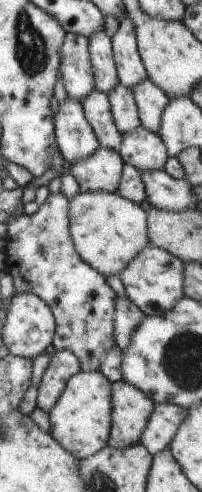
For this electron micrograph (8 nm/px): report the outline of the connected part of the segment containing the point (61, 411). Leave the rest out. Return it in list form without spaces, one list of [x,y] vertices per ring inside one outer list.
[[[80,370],[68,379],[62,395],[49,413],[51,436],[76,459],[86,459],[96,455],[108,445],[112,427],[112,389],[100,370],[90,373]]]

